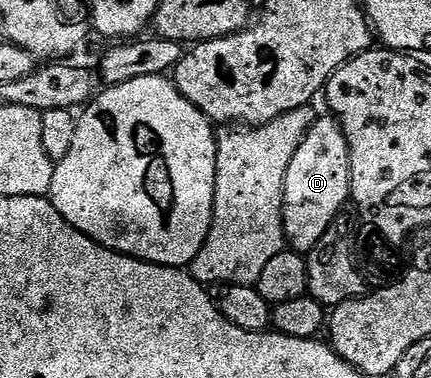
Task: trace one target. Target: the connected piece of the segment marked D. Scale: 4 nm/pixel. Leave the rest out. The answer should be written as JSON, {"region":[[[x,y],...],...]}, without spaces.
{"region":[[[332,116],[318,117],[311,124],[299,152],[291,156],[291,168],[287,168],[285,203],[283,204],[283,228],[288,249],[308,255],[323,240],[323,232],[342,213],[350,201],[349,149],[341,125]]]}

